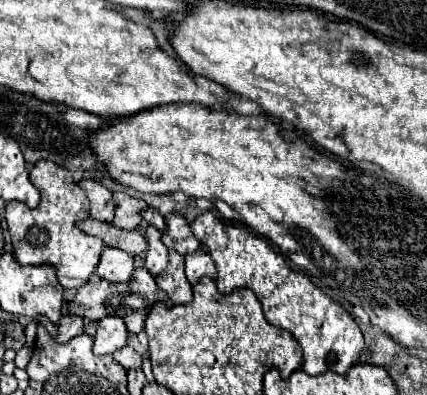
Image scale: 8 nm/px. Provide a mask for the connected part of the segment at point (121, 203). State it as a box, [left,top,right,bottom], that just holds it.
[113,193,147,231]

